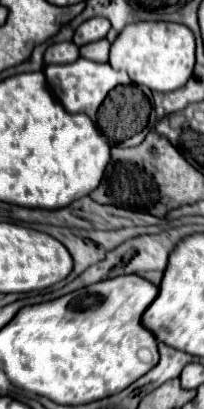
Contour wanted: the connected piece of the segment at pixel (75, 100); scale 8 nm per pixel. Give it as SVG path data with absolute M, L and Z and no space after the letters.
M78 58L72 64L58 64L58 66L44 66L44 74L48 80L48 88L52 94L62 102L66 112L84 112L90 118L94 118L98 106L106 98L106 94L118 86L118 84L130 84L130 78L126 72L116 72L112 70L110 64L98 64L90 62L86 58Z

